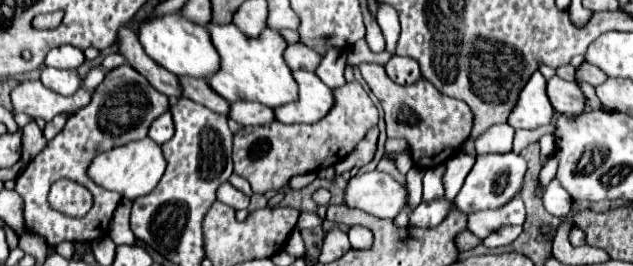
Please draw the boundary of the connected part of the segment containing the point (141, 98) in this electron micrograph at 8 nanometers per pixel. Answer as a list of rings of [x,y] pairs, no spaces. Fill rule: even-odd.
[[[126,64],[108,72],[104,82],[94,90],[90,104],[84,106],[82,110],[78,110],[74,116],[70,116],[66,126],[46,144],[46,148],[16,178],[16,192],[24,200],[26,228],[30,232],[42,236],[50,246],[58,246],[64,240],[68,240],[68,242],[94,242],[94,240],[106,236],[110,218],[112,218],[114,210],[118,208],[122,196],[96,186],[88,178],[86,168],[90,166],[90,162],[96,154],[102,154],[110,148],[144,138],[148,134],[150,124],[160,114],[164,114],[168,108],[170,108],[168,98],[164,94],[160,94],[158,90],[154,90],[142,74],[128,68]],[[60,178],[74,180],[92,192],[94,204],[86,216],[72,218],[72,216],[60,214],[58,210],[50,208],[48,190]]]

